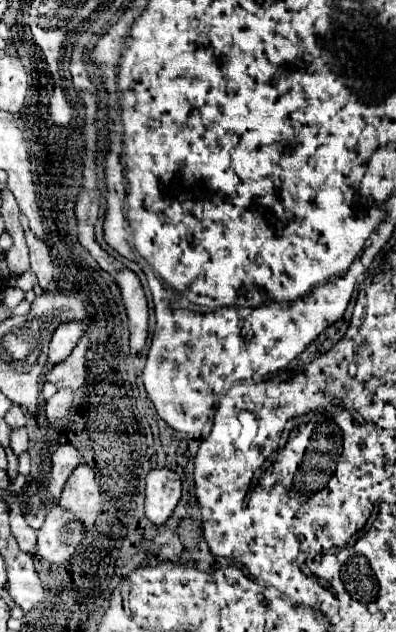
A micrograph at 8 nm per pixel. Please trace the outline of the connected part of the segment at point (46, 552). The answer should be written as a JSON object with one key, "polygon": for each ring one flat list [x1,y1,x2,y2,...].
{"polygon":[[56,502,44,518,44,524,36,530,38,554,51,563,68,561,78,544,82,542,86,528,78,518]]}

